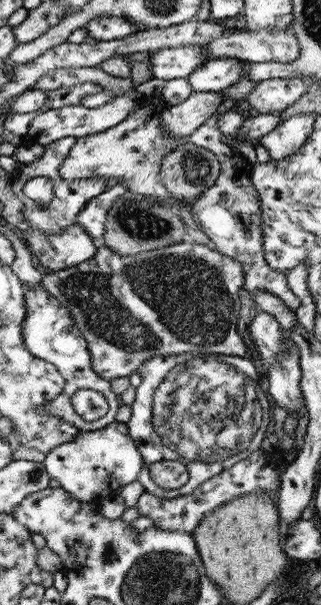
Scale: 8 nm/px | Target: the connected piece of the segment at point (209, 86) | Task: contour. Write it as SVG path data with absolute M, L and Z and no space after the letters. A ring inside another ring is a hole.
M213 58L187 79L195 92L220 92L246 76L247 63L238 58Z

